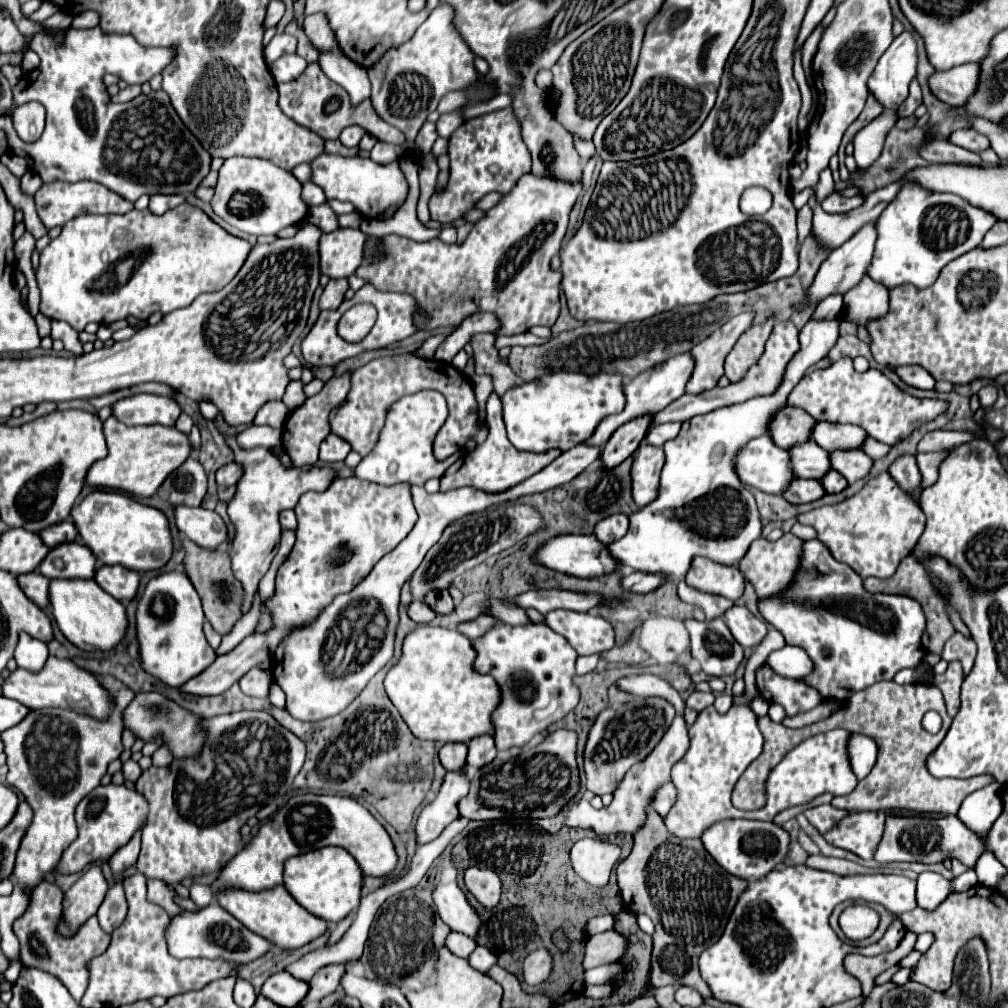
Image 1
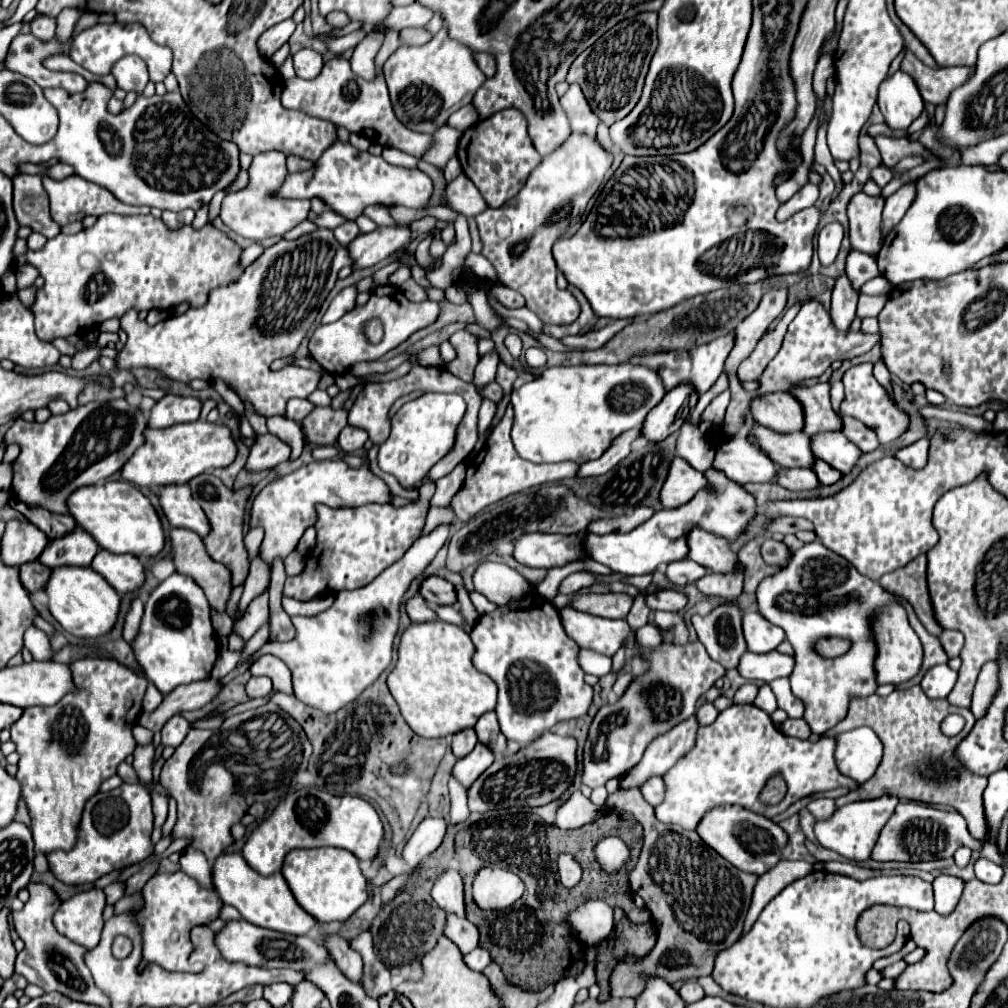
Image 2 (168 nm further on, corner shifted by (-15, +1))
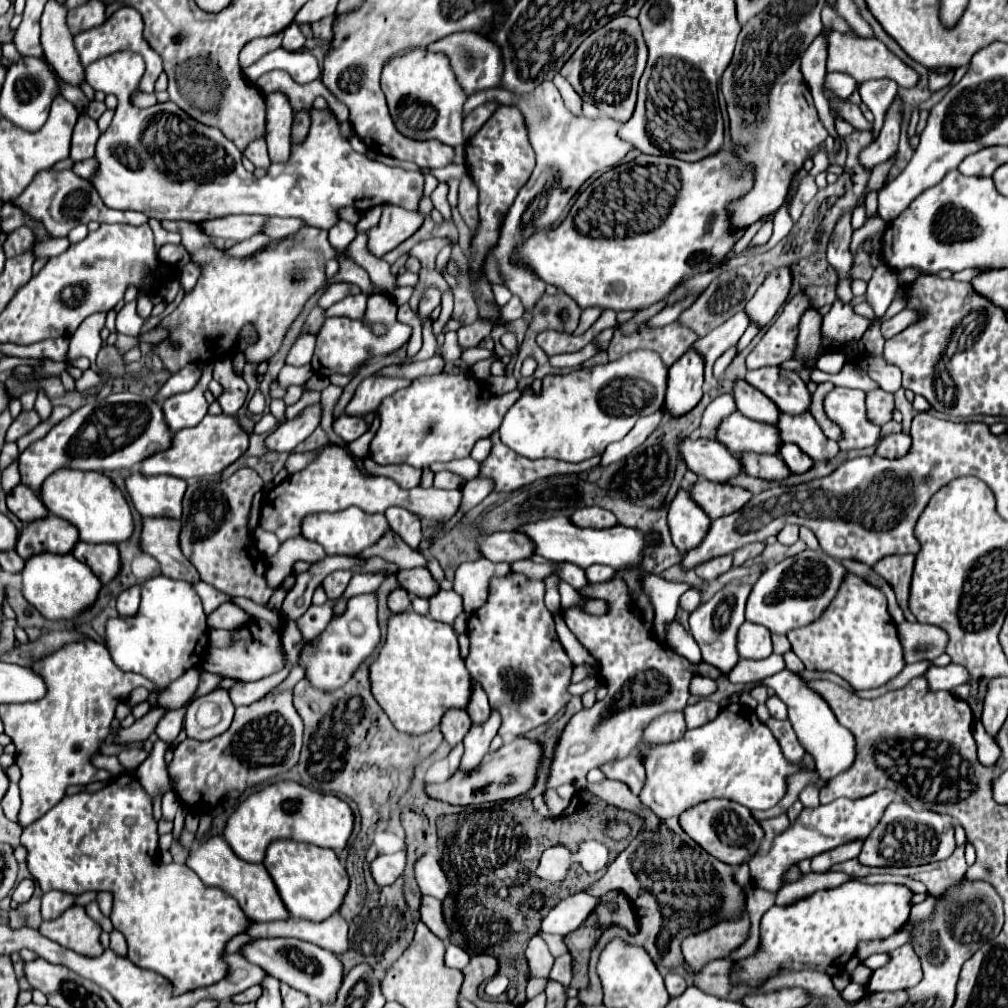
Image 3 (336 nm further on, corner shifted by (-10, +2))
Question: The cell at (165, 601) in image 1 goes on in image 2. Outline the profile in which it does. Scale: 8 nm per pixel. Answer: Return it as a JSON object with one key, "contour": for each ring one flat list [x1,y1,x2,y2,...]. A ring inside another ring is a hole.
{"contour":[[174,573,152,591,132,649,146,677,162,695,168,695,178,685,208,679,218,659,218,639,210,621,208,599,188,575]]}

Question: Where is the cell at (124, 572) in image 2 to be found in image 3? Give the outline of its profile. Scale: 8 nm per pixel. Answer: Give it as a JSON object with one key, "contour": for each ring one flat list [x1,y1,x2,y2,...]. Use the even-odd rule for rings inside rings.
{"contour":[[77,542,71,554,87,564,103,584,111,582,121,570,117,546,87,546,87,542]]}

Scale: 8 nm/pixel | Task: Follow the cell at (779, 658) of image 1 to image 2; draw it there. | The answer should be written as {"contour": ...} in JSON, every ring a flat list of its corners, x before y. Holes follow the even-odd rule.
{"contour":[[770,651,764,655,744,653,740,659,738,671,746,679,758,679,762,683,770,683,778,677,788,677,794,669,794,657,782,655,778,651]]}

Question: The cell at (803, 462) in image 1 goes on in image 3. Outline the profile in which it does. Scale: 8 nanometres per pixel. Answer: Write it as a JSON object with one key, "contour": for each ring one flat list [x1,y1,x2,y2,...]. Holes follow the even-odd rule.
{"contour":[[739,412,729,414,717,426,715,438,723,442,733,454,757,452,757,454,777,454,781,444,777,428,757,420,749,420]]}

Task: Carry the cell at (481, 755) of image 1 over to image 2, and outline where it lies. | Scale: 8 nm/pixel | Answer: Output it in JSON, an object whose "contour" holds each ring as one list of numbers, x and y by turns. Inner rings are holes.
{"contour":[[494,711,484,713,478,719,474,731,478,735,478,741,488,743,488,747,492,747,494,753,504,753,506,751,506,737,500,731,500,725,498,725,498,719,496,719]]}

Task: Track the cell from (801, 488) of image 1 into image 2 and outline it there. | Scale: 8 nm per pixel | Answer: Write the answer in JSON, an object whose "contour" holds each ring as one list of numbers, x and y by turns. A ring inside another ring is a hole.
{"contour":[[782,469,776,483,792,491,810,491,820,487,816,473,812,469]]}

